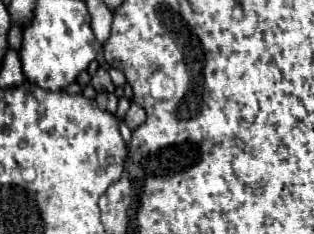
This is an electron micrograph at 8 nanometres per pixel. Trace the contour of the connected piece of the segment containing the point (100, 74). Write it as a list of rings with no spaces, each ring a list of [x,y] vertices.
[[[100,66],[100,68],[96,70],[96,74],[92,76],[92,86],[94,86],[96,90],[106,90],[106,92],[112,92],[112,90],[114,90],[106,66]]]

